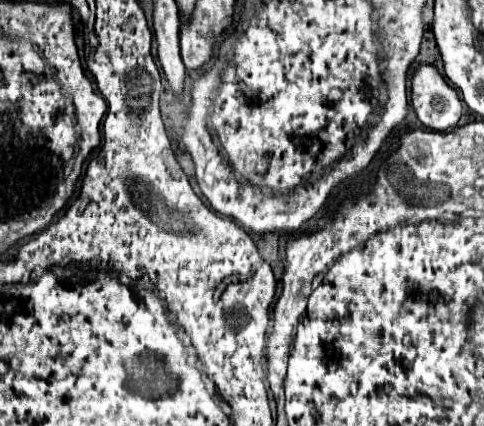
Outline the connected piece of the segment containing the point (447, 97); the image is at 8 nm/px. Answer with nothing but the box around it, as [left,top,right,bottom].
[412,64,462,130]

